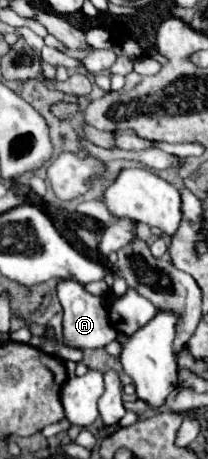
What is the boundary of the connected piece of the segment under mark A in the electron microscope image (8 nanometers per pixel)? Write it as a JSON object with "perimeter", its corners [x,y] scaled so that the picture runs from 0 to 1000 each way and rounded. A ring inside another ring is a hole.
{"perimeter":[[[293,608],[274,617],[274,647],[303,669],[303,739],[322,756],[351,760],[476,760],[553,743],[563,717],[524,708],[514,686],[514,656],[495,647],[457,647],[409,634],[409,625],[361,608]]]}

